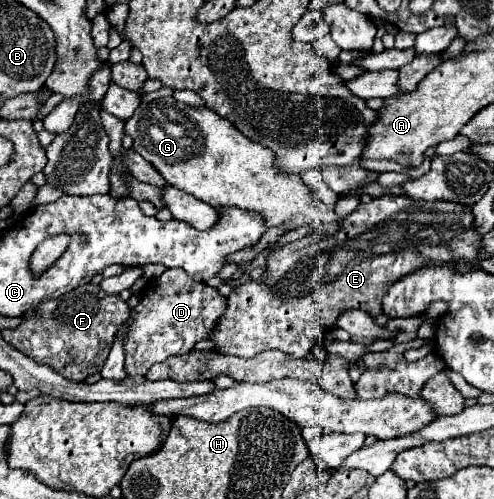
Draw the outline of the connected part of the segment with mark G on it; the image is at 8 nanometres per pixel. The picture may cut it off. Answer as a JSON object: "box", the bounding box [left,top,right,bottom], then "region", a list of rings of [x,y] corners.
{"box":[126,97,338,237],"region":[[[162,97],[146,105],[140,103],[138,111],[134,111],[130,121],[126,121],[126,133],[134,139],[134,151],[138,151],[146,161],[150,161],[170,185],[194,195],[196,199],[212,207],[236,205],[242,209],[250,209],[264,215],[268,227],[286,225],[286,231],[310,223],[316,227],[318,235],[328,237],[338,229],[334,205],[316,203],[312,191],[306,187],[300,175],[288,175],[274,165],[274,153],[268,147],[246,139],[228,119],[206,107],[192,107],[174,101],[172,97]]]}

